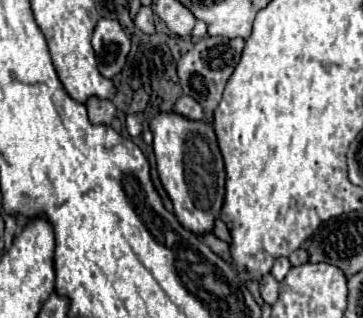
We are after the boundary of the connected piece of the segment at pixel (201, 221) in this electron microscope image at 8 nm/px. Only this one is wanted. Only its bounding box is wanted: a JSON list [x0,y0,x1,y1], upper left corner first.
[150,113,226,237]

